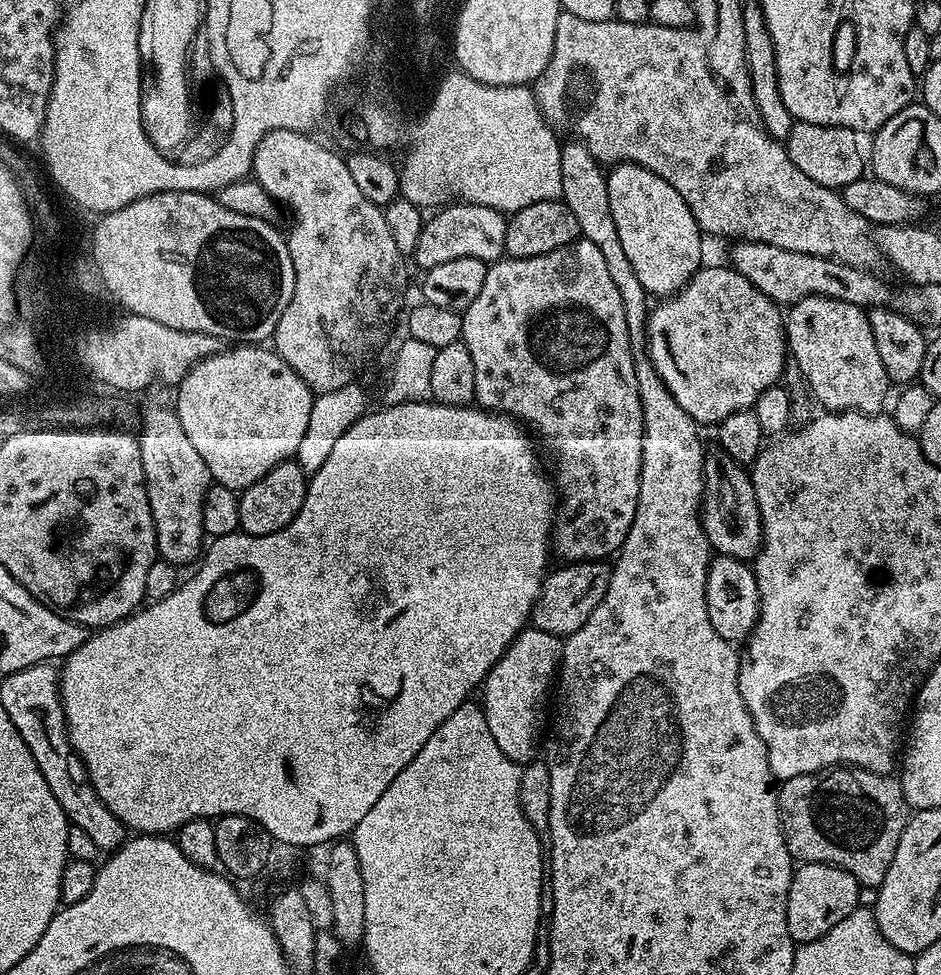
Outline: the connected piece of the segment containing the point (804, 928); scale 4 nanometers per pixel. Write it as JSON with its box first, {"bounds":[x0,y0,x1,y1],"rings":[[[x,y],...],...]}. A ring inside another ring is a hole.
{"bounds":[786,863,862,945],"rings":[[[801,863],[792,873],[786,902],[786,926],[790,930],[790,938],[797,945],[810,942],[814,938],[822,938],[822,934],[826,934],[826,930],[838,926],[838,922],[842,922],[842,918],[846,918],[846,914],[850,914],[858,907],[861,903],[860,895],[862,895],[862,889],[859,882],[846,870],[833,864]]]}

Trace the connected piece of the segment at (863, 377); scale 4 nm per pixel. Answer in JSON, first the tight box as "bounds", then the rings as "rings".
{"bounds":[784,296,890,414],"rings":[[[807,296],[787,309],[784,322],[786,348],[796,359],[821,409],[829,412],[876,414],[884,404],[890,381],[874,346],[868,312],[850,302],[825,296]]]}

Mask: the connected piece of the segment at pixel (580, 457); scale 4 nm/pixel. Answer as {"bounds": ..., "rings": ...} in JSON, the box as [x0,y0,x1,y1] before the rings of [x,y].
{"bounds":[462,238,644,564],"rings":[[[583,238],[575,240],[572,244],[562,246],[558,250],[550,250],[546,254],[538,254],[534,258],[501,258],[489,267],[486,274],[486,282],[482,282],[482,291],[478,293],[478,298],[474,298],[474,302],[470,302],[470,306],[465,308],[463,313],[464,321],[462,322],[462,342],[466,346],[466,350],[470,354],[470,359],[474,361],[474,390],[476,391],[475,403],[479,407],[489,412],[499,412],[505,416],[512,417],[513,420],[521,425],[533,428],[531,431],[538,437],[539,443],[552,451],[552,456],[556,459],[556,476],[554,472],[554,484],[558,489],[559,495],[562,497],[563,510],[557,511],[552,526],[552,535],[550,537],[550,548],[553,553],[556,552],[561,556],[561,561],[580,564],[584,560],[607,561],[609,558],[615,557],[620,549],[624,547],[624,539],[630,530],[630,526],[636,517],[636,507],[638,506],[638,494],[640,493],[640,475],[642,474],[642,434],[644,433],[644,423],[642,422],[642,402],[638,394],[638,378],[634,374],[634,362],[632,360],[632,351],[630,350],[630,342],[628,341],[628,327],[626,326],[626,314],[622,306],[622,298],[618,294],[618,286],[614,286],[614,282],[610,278],[610,270],[606,266],[602,254],[598,250],[598,246],[594,246],[594,242]]]}

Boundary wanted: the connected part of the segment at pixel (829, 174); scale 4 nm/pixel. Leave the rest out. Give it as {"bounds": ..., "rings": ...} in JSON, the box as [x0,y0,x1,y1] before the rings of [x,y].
{"bounds":[786,122,866,190],"rings":[[[814,122],[793,123],[786,141],[790,154],[790,162],[806,174],[806,178],[814,178],[827,188],[842,190],[850,186],[850,182],[860,179],[866,172],[866,152],[860,149],[861,137],[842,126],[822,126]]]}

